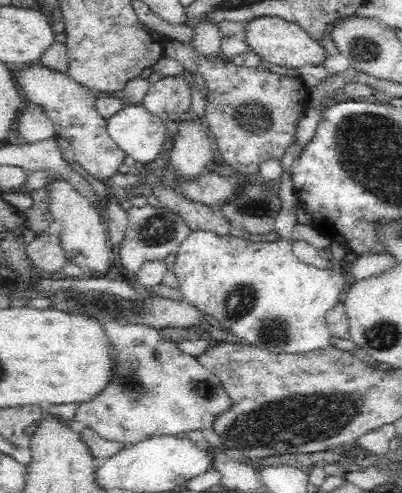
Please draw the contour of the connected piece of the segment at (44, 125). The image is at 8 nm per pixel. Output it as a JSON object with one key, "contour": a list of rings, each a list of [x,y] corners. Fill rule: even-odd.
{"contour":[[[25,103],[17,123],[19,135],[26,143],[33,144],[56,138],[53,122],[41,105]]]}

